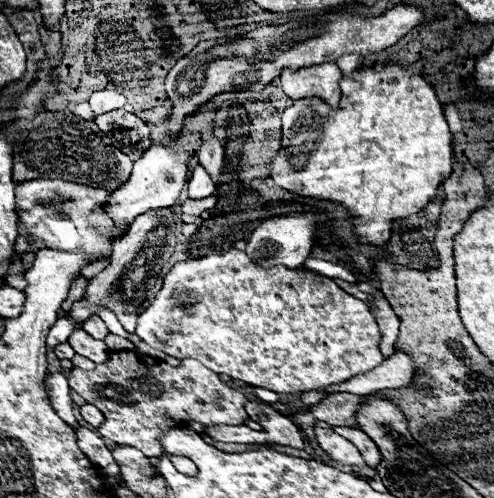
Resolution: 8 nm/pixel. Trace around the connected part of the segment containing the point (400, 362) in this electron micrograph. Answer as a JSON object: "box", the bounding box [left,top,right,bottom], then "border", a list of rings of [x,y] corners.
{"box":[300,350,414,406],"border":[[[396,350],[394,356],[386,358],[380,366],[376,366],[370,372],[364,372],[360,376],[354,376],[342,384],[332,384],[332,388],[322,388],[320,392],[304,392],[300,400],[306,406],[318,404],[326,394],[332,392],[352,392],[366,396],[376,390],[388,390],[388,388],[404,388],[410,384],[414,376],[414,364],[412,358],[406,352]]]}

